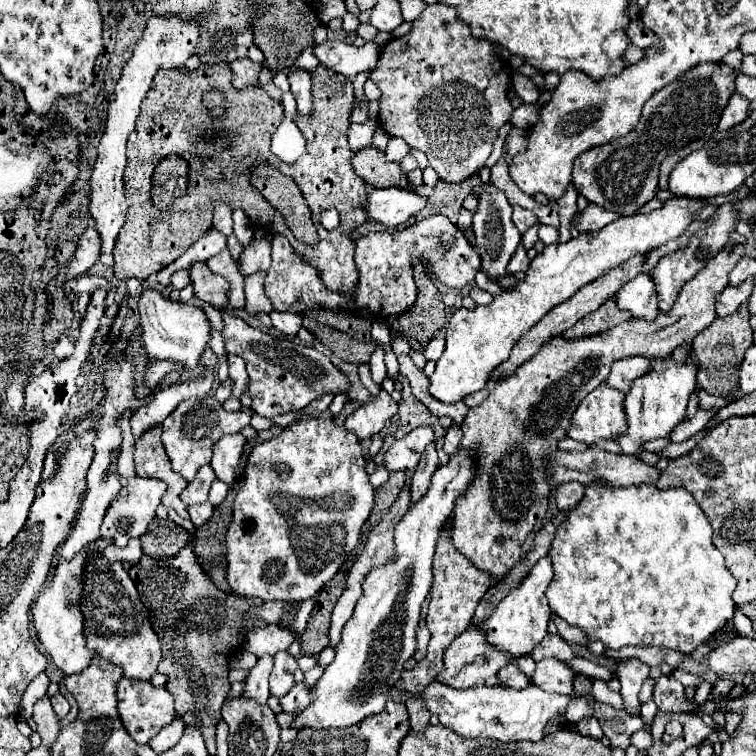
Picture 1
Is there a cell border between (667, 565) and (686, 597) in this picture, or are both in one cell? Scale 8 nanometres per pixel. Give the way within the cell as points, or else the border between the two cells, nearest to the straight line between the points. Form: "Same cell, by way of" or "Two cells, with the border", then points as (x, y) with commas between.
Same cell, by way of (678, 588)

